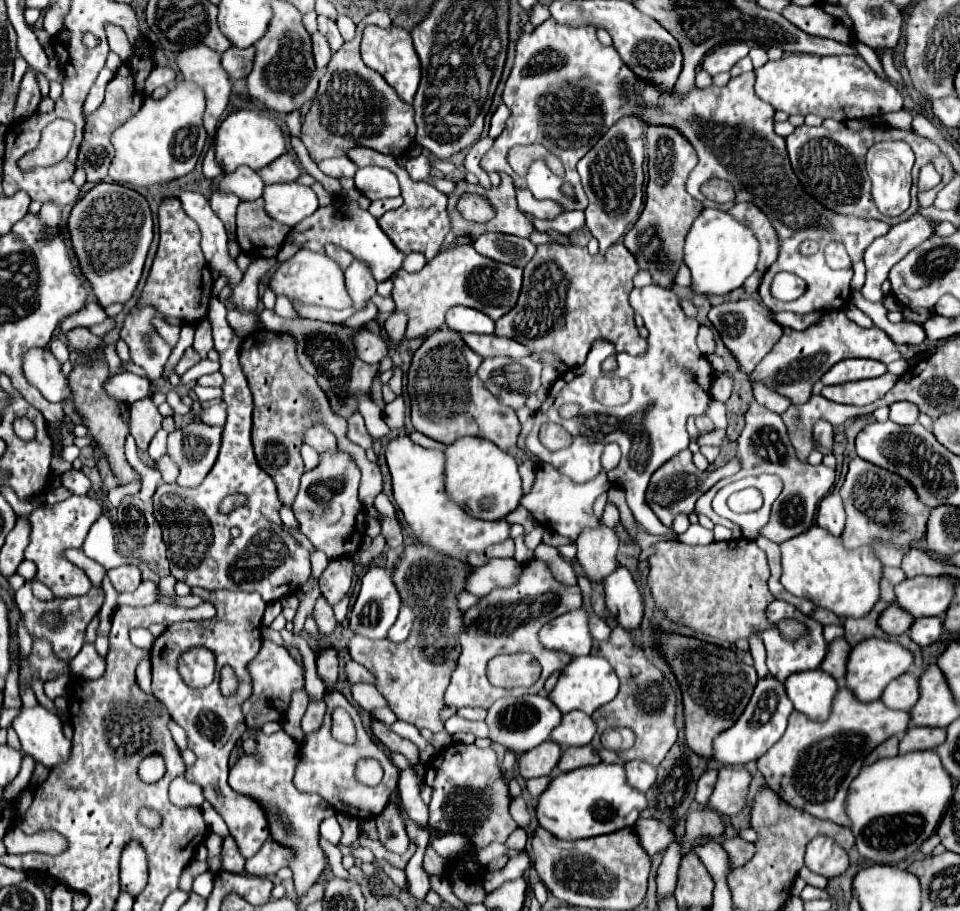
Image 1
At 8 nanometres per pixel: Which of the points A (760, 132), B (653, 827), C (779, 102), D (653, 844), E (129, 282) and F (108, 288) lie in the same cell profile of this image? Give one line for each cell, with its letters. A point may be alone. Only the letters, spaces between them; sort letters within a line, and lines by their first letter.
A
B D
C
E F

